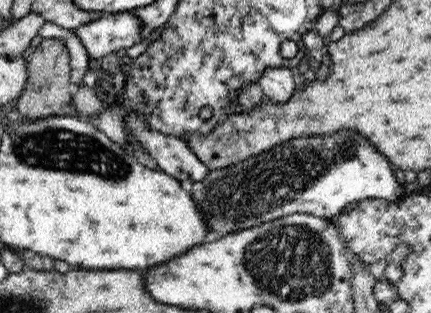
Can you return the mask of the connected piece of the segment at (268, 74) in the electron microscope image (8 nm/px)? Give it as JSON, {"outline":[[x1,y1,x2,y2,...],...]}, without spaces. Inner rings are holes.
{"outline":[[269,67,260,74,258,83,265,94,273,102,285,102,289,100,295,88,295,78,290,68]]}

